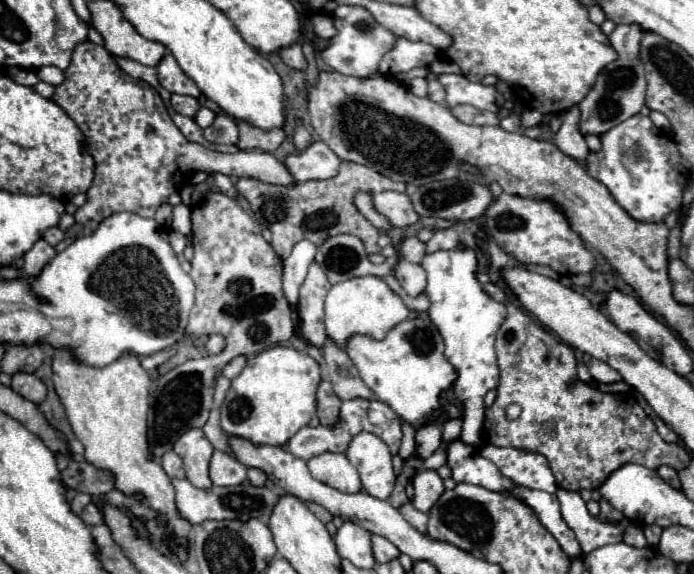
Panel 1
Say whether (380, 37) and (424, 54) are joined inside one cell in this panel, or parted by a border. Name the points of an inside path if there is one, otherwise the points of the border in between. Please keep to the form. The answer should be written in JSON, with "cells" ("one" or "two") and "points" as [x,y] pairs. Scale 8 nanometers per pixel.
{"cells":"two","points":[[378,72],[381,59],[383,59],[383,57],[389,51],[391,51],[391,49],[393,49],[393,47],[396,45],[398,38]]}

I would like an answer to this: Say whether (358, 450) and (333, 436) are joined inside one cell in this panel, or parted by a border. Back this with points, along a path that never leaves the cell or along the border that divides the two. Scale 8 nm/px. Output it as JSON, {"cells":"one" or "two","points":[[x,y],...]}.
{"cells":"two","points":[[345,454],[353,437],[362,432],[369,432],[385,441],[391,450],[392,456]]}

